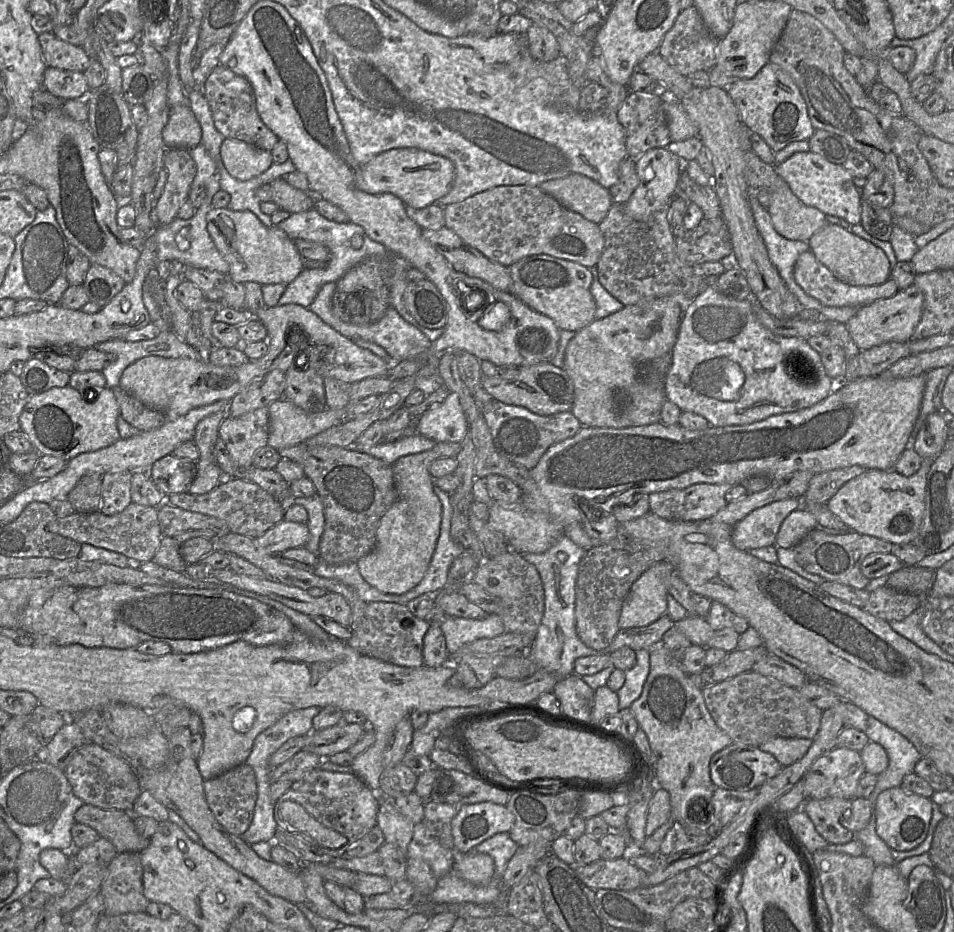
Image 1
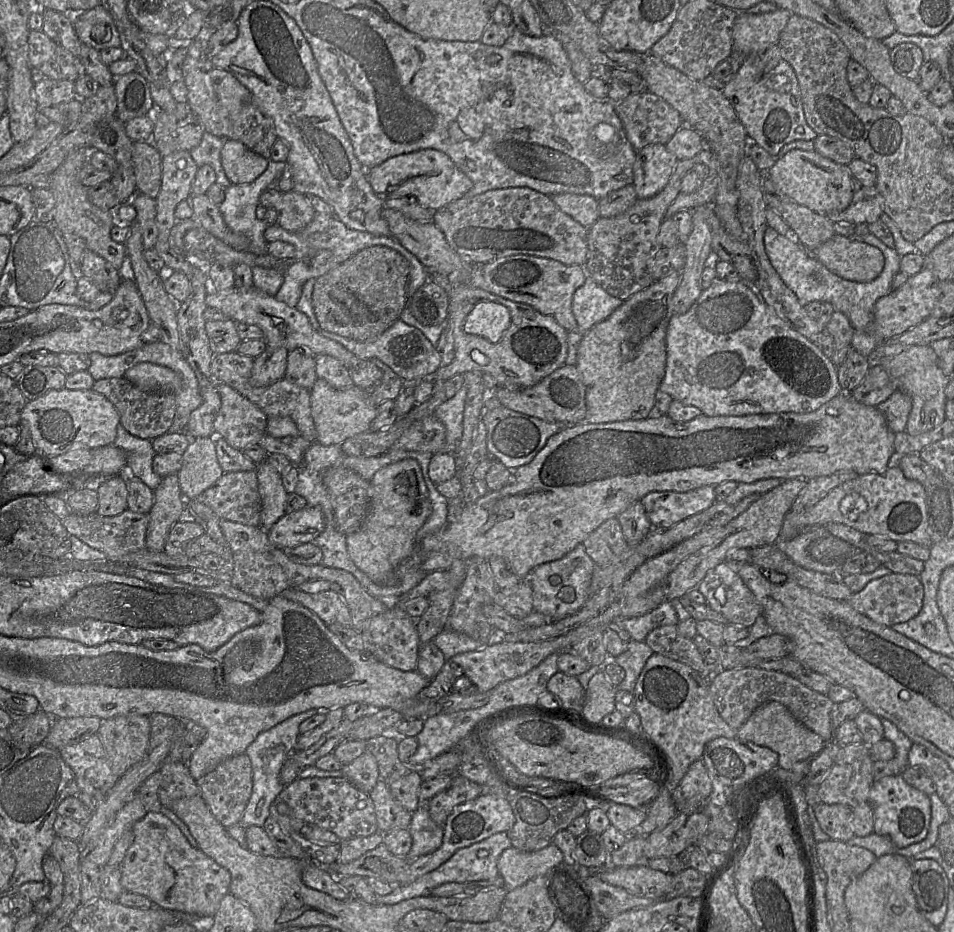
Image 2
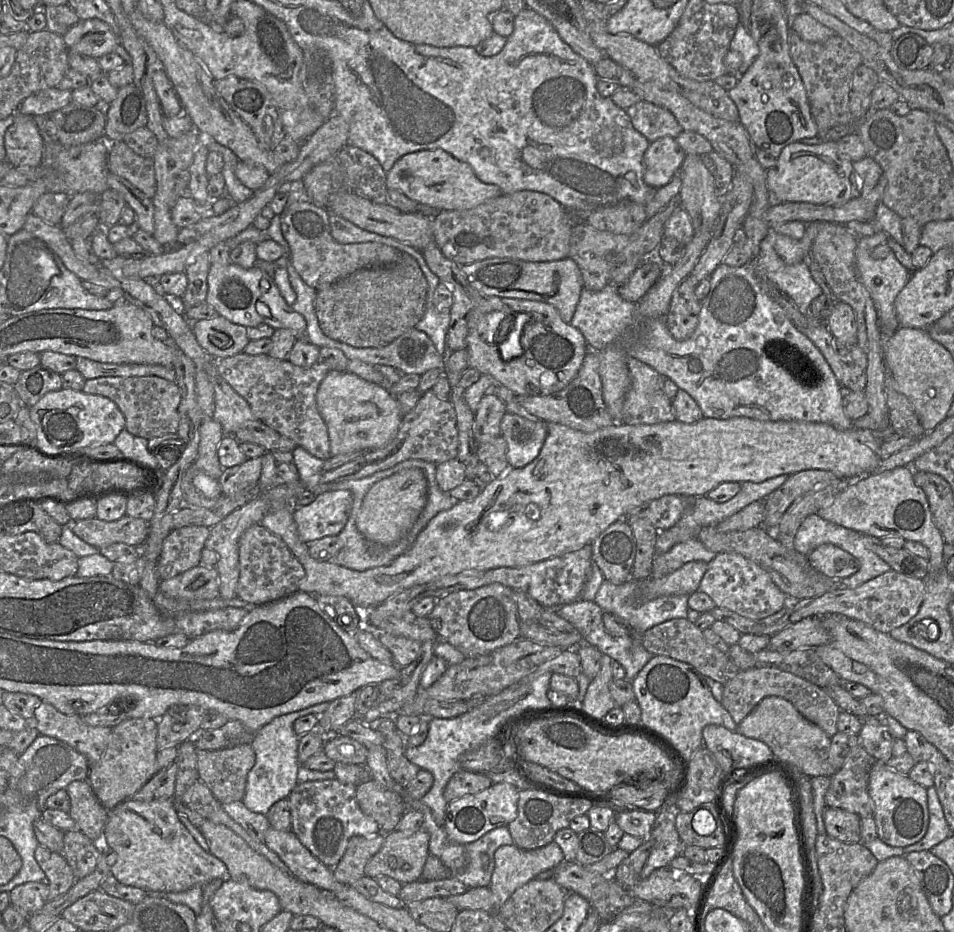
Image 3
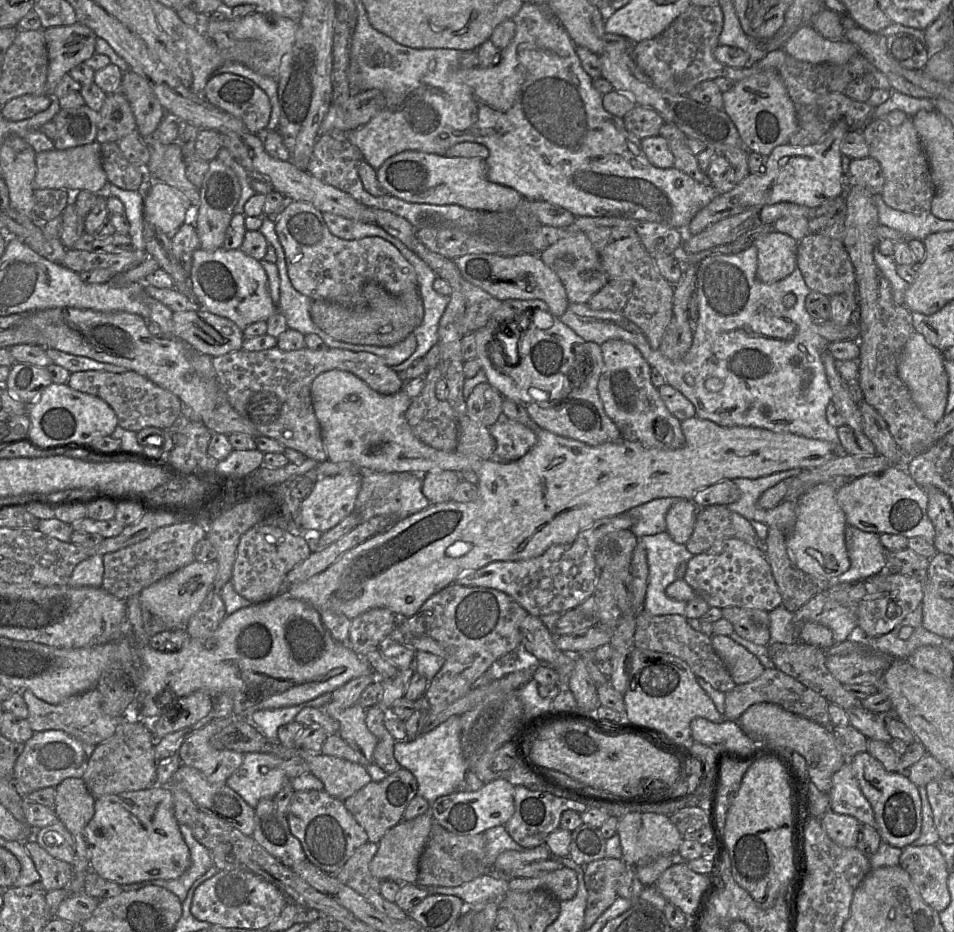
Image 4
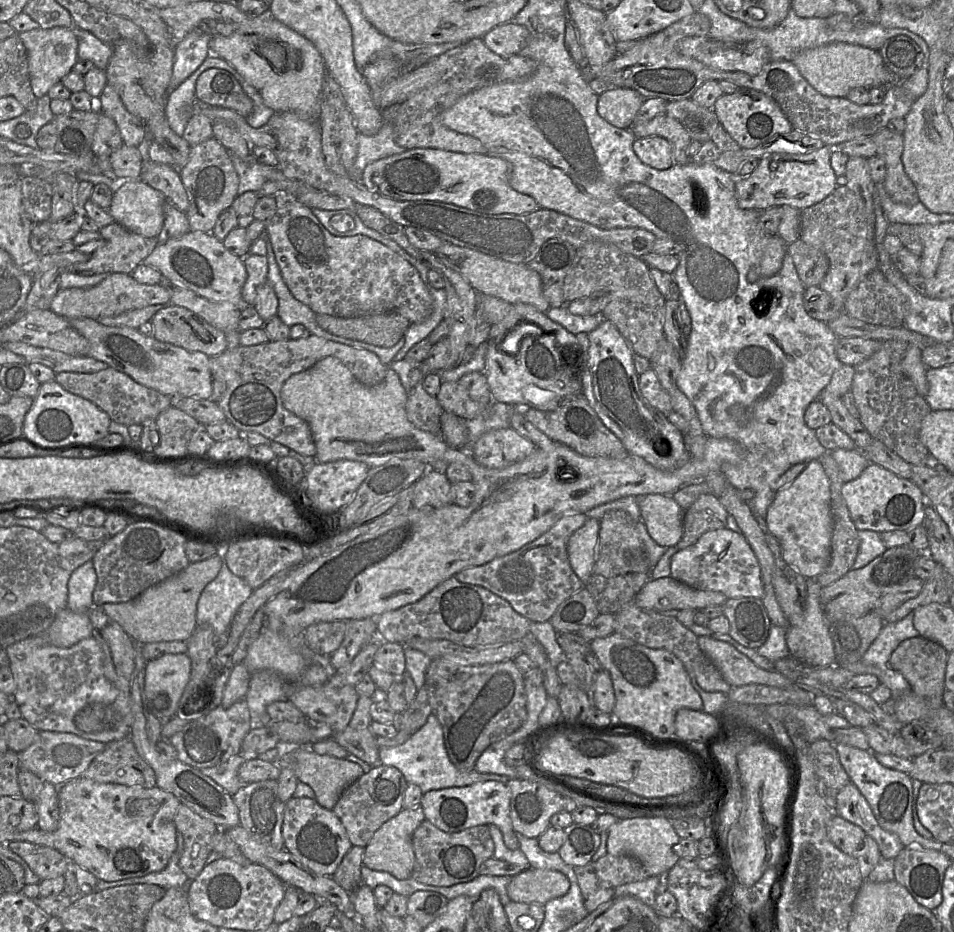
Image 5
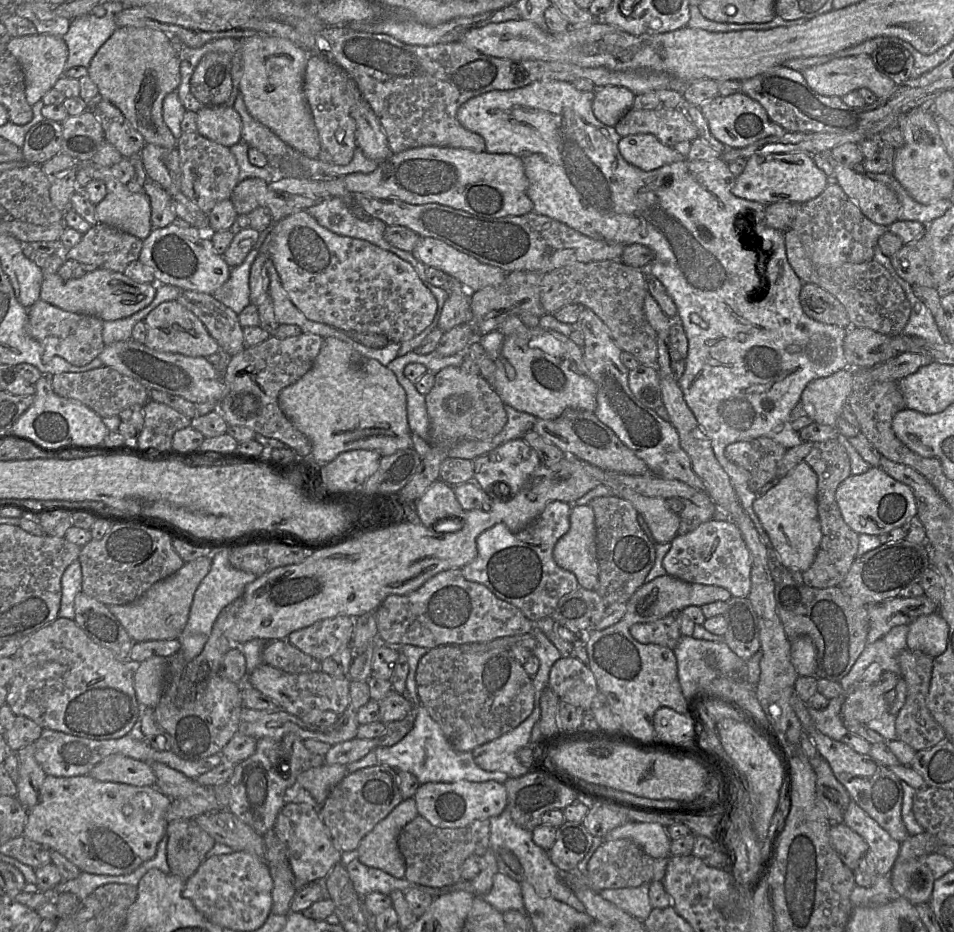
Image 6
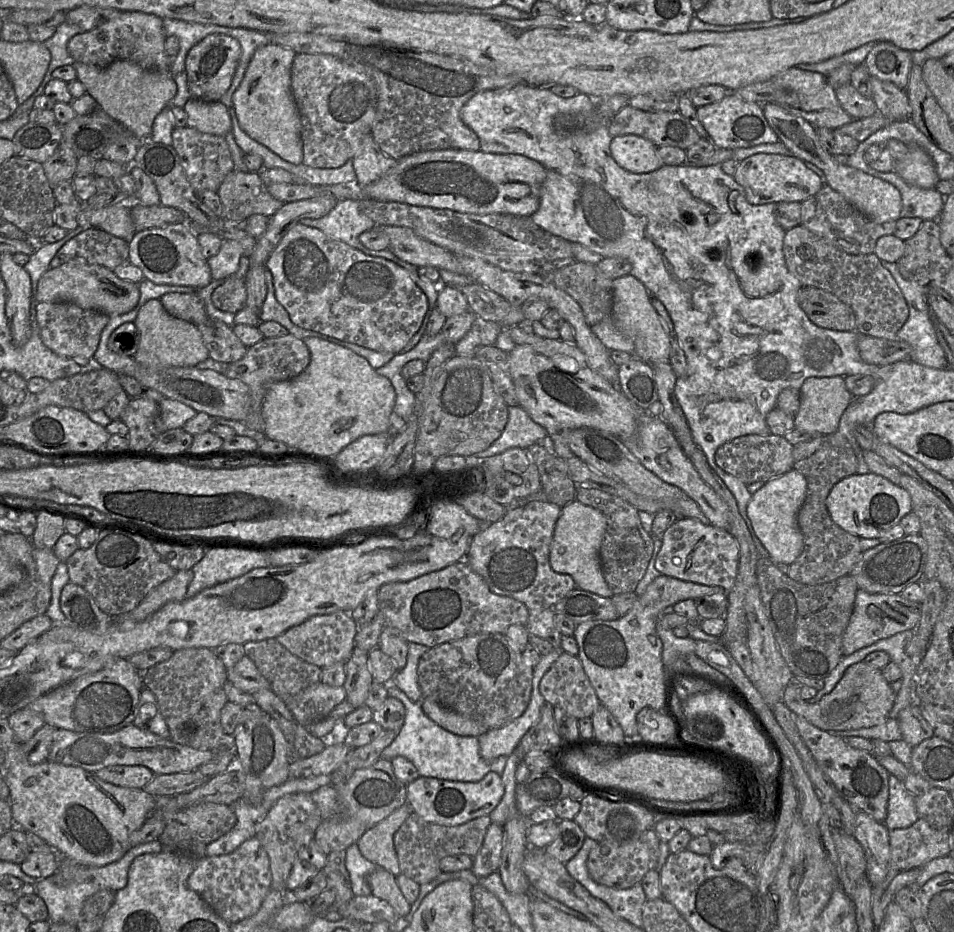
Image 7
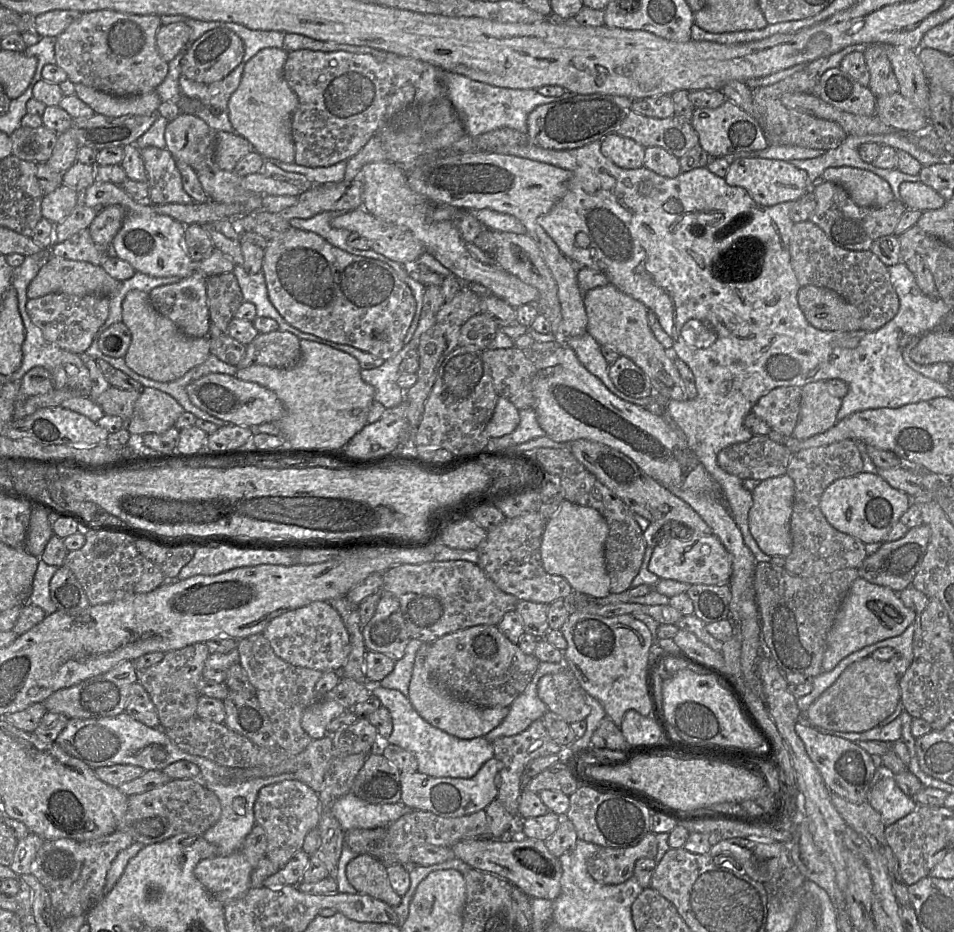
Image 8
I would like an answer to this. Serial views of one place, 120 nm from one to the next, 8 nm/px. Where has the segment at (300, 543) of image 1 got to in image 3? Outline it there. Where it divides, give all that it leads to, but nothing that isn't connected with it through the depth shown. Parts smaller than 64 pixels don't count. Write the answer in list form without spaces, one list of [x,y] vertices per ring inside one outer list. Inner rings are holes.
[[[347,490],[326,491],[307,505],[294,508],[292,518],[300,539],[308,544],[327,536],[337,536],[345,526],[352,508],[352,494]]]

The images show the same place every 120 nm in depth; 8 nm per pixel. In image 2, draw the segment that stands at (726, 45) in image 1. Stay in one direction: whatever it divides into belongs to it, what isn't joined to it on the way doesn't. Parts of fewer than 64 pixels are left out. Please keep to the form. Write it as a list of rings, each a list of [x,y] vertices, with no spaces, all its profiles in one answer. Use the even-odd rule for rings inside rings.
[[[777,8],[772,12],[738,12],[732,29],[732,51],[744,58],[762,53],[776,44],[792,13]]]

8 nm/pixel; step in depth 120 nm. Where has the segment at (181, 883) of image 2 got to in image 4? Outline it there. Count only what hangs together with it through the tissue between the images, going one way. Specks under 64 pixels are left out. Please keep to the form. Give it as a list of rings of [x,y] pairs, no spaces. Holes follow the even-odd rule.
[[[153,785],[144,790],[95,798],[95,813],[85,828],[84,836],[89,850],[89,869],[118,884],[177,879],[191,865],[189,848],[174,814],[173,795],[169,786]]]

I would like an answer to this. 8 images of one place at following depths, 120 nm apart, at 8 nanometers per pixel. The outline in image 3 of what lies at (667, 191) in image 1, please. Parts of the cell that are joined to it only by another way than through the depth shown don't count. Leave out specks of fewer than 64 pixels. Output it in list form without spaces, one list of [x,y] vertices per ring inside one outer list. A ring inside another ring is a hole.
[[[665,136],[650,142],[643,155],[644,182],[655,189],[667,185],[679,172],[685,155],[672,137]]]

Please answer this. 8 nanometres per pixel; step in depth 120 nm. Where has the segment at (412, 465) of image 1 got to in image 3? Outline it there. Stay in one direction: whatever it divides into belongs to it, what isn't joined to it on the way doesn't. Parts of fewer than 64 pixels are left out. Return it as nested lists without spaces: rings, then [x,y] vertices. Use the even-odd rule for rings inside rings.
[[[419,468],[404,469],[376,482],[365,495],[356,518],[358,531],[379,545],[398,542],[413,526],[423,511],[428,496],[428,484]]]

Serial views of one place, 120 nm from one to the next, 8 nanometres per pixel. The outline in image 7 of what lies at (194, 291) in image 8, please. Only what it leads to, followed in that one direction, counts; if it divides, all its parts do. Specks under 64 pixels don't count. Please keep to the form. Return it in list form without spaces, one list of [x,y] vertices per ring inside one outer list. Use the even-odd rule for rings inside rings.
[[[167,293],[160,301],[165,310],[173,317],[199,326],[207,322],[204,302],[197,293]]]

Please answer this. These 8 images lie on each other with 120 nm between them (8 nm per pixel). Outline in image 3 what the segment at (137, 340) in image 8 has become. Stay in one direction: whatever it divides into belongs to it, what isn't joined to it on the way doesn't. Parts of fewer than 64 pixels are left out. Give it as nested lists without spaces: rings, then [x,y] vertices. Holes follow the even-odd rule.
[[[220,315],[190,322],[198,344],[216,360],[243,352],[249,341],[245,326]]]

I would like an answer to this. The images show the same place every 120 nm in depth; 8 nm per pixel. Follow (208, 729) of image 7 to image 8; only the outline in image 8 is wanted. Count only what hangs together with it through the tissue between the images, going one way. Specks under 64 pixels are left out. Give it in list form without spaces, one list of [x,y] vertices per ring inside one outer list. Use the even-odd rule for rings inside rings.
[[[195,643],[164,654],[164,658],[159,663],[138,673],[138,683],[150,696],[156,708],[161,729],[167,729],[179,722],[197,717],[200,683],[203,680],[203,669],[209,656],[205,643]]]

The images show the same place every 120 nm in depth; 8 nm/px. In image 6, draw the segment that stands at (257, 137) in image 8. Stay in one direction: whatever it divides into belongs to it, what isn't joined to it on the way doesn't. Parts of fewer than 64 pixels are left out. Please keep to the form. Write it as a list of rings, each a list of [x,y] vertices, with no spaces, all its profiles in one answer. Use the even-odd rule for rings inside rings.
[[[250,36],[239,39],[242,54],[239,90],[250,115],[295,151],[308,158],[318,157],[319,134],[303,91],[310,53],[280,37]]]

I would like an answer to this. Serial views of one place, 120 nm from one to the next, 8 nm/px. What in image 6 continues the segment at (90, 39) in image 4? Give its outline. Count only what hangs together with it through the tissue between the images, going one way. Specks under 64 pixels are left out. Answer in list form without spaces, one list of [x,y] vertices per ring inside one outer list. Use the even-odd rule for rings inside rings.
[[[41,34],[12,38],[6,46],[22,67],[25,76],[26,100],[33,106],[64,76],[68,47],[60,36]]]

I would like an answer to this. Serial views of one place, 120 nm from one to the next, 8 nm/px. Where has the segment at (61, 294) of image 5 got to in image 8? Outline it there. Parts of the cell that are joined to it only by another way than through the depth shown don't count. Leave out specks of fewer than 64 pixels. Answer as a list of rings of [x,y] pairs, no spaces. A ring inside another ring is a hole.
[[[53,257],[43,265],[27,288],[29,299],[52,293],[66,293],[75,296],[98,294],[109,297],[120,287],[121,282],[111,277],[101,266],[89,262],[73,261]]]

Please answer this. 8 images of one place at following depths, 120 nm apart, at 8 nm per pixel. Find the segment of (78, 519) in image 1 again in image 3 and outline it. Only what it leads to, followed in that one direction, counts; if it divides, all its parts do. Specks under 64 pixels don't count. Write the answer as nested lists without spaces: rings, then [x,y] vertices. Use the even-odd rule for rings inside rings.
[[[128,515],[107,522],[92,517],[83,520],[70,519],[66,524],[81,540],[98,549],[115,543],[141,546],[149,533],[149,523]]]

